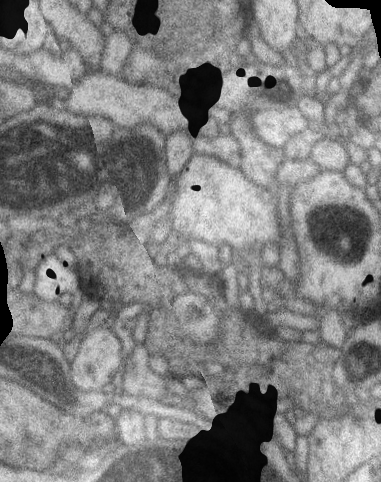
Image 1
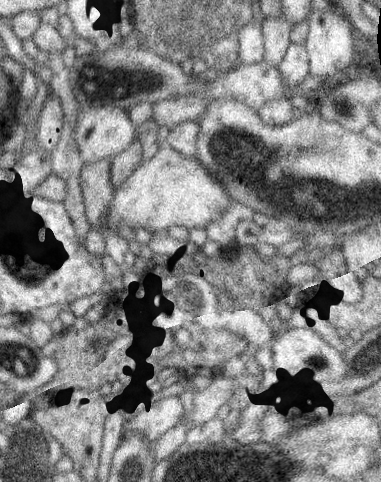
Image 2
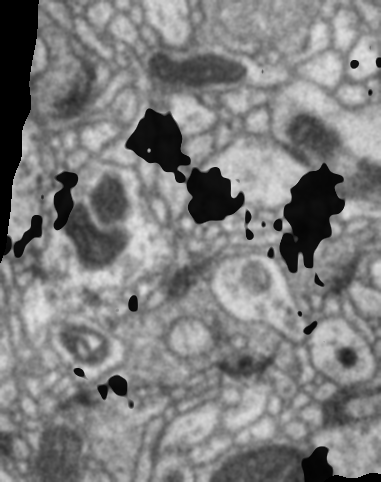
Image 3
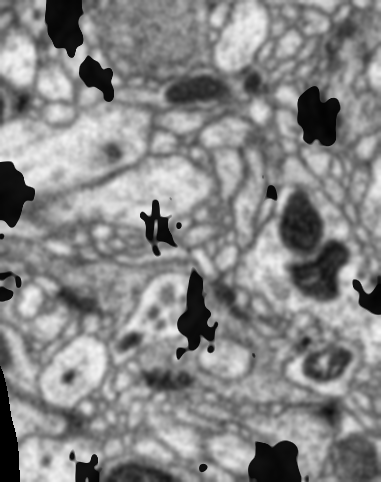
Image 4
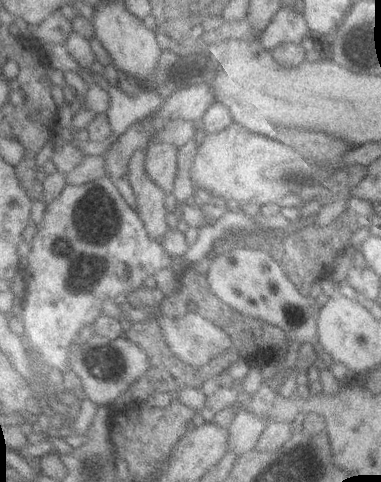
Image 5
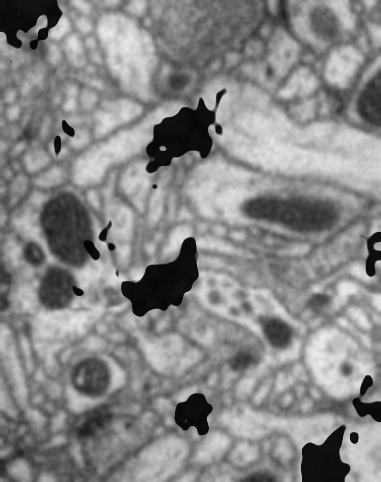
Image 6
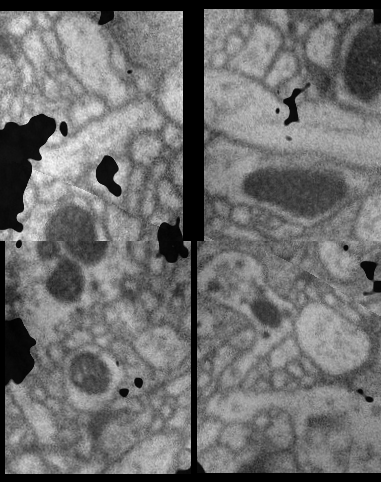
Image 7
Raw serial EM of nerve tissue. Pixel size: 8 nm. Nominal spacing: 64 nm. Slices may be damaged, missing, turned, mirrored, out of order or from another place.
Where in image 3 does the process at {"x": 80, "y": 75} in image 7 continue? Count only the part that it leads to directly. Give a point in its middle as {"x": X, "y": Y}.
{"x": 162, "y": 0}

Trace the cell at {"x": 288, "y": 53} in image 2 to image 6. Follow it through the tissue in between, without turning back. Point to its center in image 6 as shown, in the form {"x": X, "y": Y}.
{"x": 304, "y": 82}

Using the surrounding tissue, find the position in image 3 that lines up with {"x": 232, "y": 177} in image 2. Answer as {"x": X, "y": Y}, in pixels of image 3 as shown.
{"x": 307, "y": 156}

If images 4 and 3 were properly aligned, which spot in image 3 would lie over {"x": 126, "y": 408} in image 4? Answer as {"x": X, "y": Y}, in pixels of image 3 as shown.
{"x": 284, "y": 394}

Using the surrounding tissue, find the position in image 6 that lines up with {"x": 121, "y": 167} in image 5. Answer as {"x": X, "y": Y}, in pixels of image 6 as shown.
{"x": 95, "y": 176}

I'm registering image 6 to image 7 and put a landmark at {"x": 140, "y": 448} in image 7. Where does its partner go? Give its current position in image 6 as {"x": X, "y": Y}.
{"x": 138, "y": 455}

